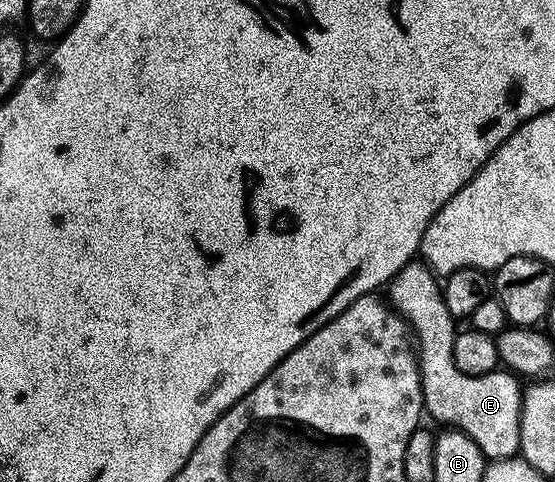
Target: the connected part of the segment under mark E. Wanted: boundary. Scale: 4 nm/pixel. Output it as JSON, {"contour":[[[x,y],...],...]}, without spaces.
{"contour":[[[417,259],[402,267],[387,286],[392,308],[404,318],[415,338],[417,360],[421,363],[424,412],[442,421],[442,426],[458,429],[475,439],[486,459],[518,456],[522,382],[509,371],[494,371],[487,375],[467,375],[459,371],[453,354],[459,329],[453,326],[455,319],[451,311],[447,311],[442,288],[438,274]]]}

